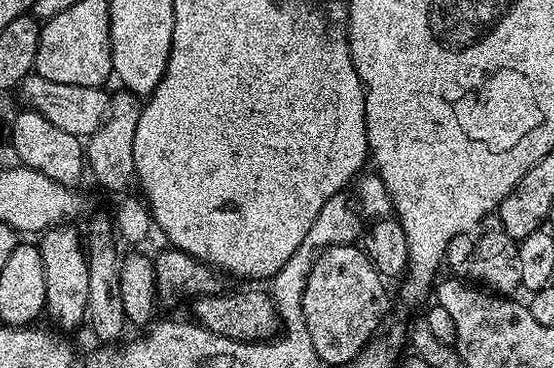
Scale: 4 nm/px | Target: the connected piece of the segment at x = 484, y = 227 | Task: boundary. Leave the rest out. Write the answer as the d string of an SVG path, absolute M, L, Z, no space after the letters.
M496 215L486 216L475 227L471 227L469 230L465 230L462 234L457 234L457 237L453 238L449 246L447 247L447 254L445 262L447 266L450 266L450 273L468 283L488 288L490 291L499 293L503 296L512 295L515 288L518 289L521 286L520 282L520 270L517 265L518 245L506 230L501 226L500 220Z

